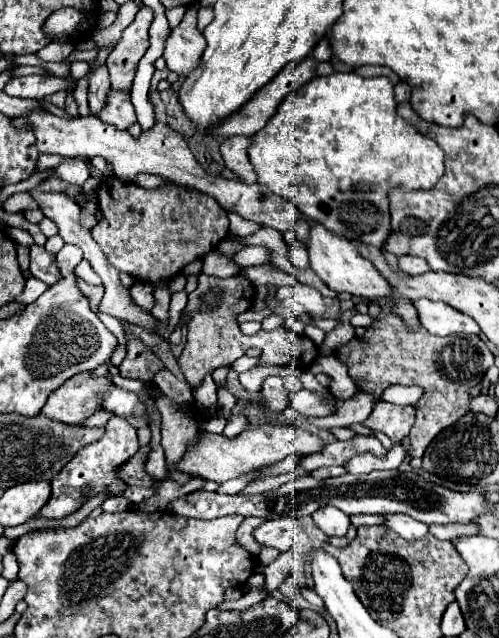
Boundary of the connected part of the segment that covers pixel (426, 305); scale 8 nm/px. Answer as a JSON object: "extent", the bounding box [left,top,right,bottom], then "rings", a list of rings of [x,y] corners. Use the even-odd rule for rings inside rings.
{"extent":[414,298,480,336],"rings":[[[420,298],[414,302],[414,306],[418,310],[418,318],[422,326],[430,334],[436,334],[436,336],[450,336],[450,334],[460,334],[460,332],[480,334],[478,324],[470,316],[458,312],[456,308],[444,302],[432,302],[428,298]]]}

